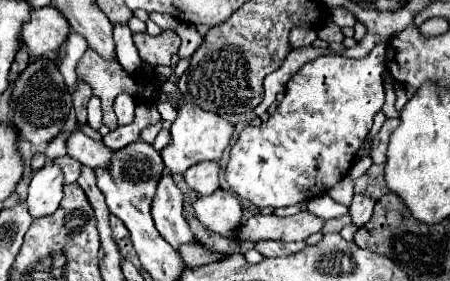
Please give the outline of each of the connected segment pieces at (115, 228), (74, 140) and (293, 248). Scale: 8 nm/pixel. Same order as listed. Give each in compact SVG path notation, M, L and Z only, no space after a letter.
M110 216L110 228L112 228L112 238L114 238L114 240L122 240L122 238L128 236L126 226L124 226L116 216Z
M82 132L70 134L70 138L66 140L66 150L68 150L68 156L76 158L78 162L82 162L84 166L90 166L90 168L106 166L112 156L112 152L108 148L104 148L102 142L94 142L92 138L88 138Z
M260 240L254 244L254 250L260 252L264 258L278 258L278 256L290 256L298 250L302 250L306 242L276 242L276 240Z

